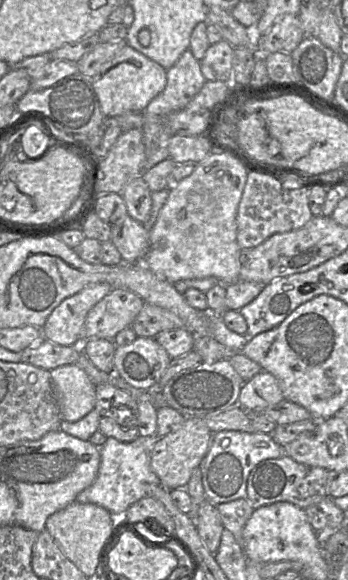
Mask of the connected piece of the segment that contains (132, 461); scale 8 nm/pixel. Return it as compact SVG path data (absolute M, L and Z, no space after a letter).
M139 436L132 442L121 442L107 437L106 442L98 447L101 460L97 477L88 488L78 494L76 501L101 506L116 517L123 515L135 502L149 497L149 485L161 485L150 466L154 439L155 437Z

